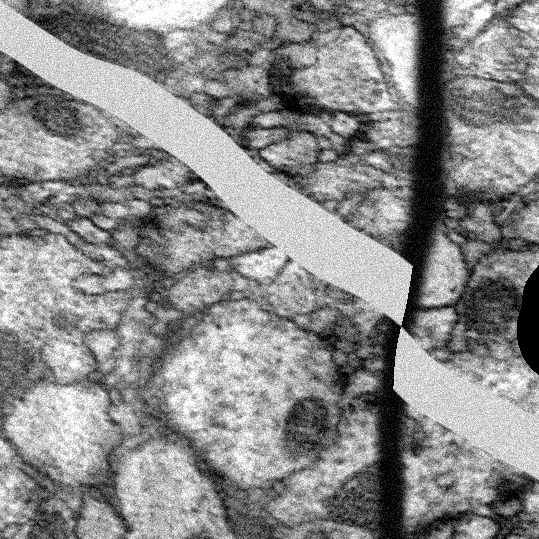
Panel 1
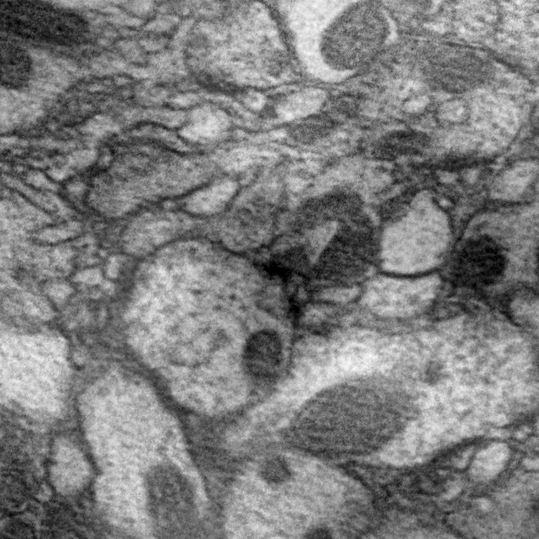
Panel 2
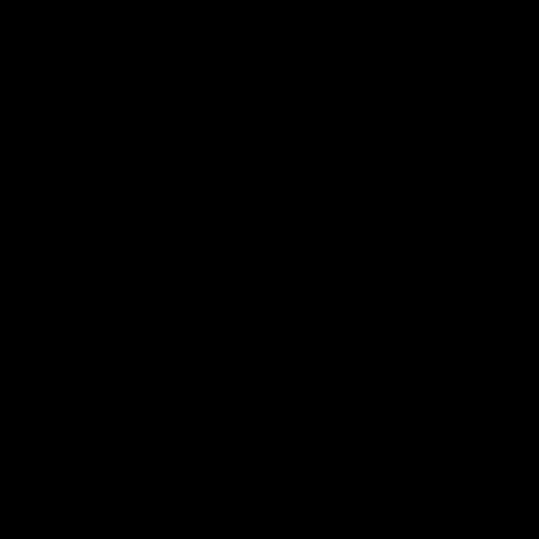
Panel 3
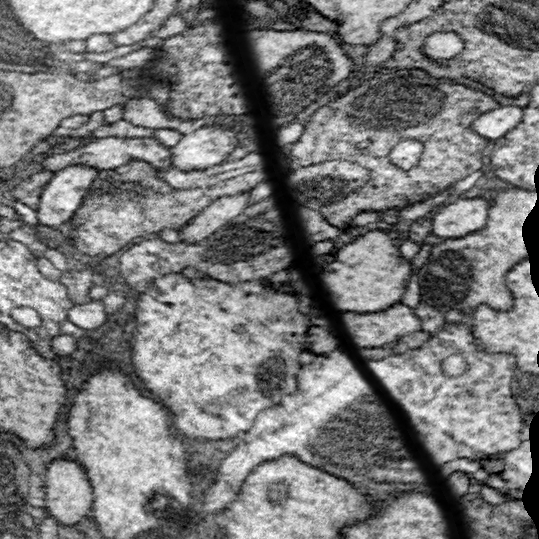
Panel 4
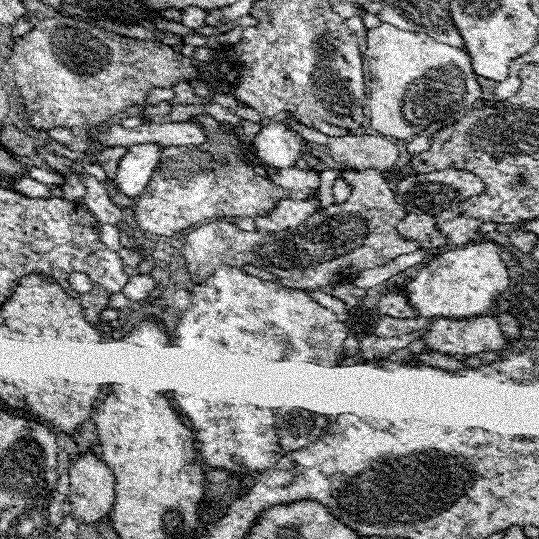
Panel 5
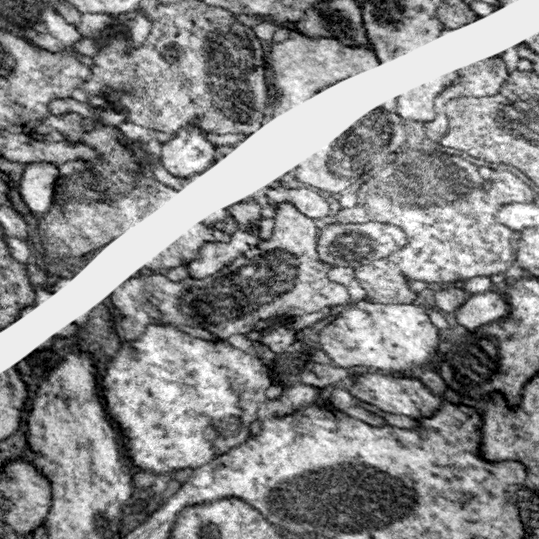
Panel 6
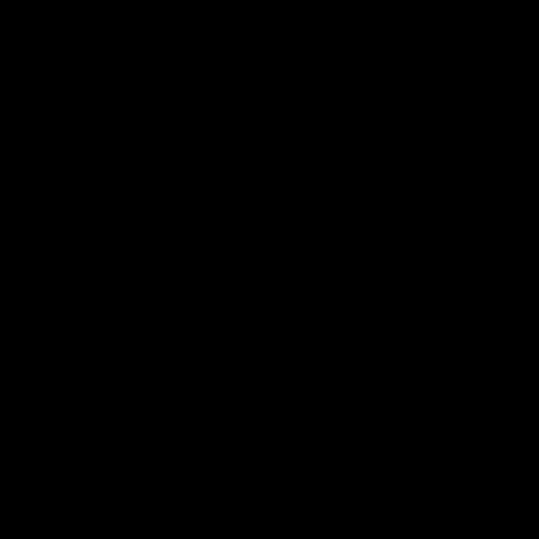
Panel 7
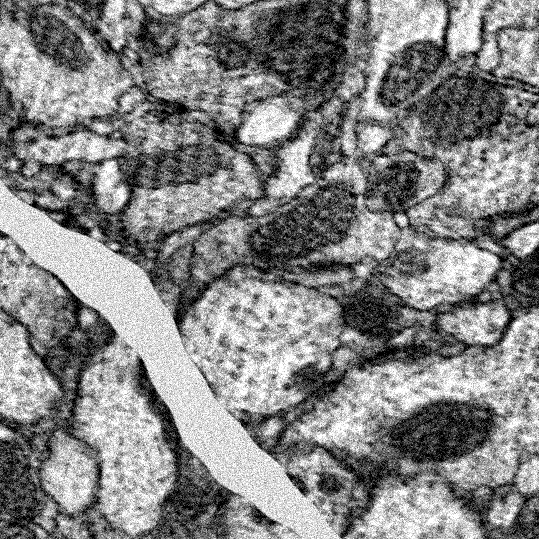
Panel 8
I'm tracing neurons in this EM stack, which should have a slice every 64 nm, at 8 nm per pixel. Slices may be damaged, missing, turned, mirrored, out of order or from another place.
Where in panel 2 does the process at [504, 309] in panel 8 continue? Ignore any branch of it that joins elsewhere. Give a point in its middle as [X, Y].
[390, 297]

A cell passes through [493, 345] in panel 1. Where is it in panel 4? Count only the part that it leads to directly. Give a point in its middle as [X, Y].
[432, 319]

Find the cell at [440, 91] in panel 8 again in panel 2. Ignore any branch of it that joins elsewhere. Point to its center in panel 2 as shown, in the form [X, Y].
[496, 111]

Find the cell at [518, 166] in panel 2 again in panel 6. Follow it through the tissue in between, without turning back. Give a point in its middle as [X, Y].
[489, 307]

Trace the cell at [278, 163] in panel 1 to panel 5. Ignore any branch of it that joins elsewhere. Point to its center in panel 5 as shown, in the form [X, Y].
[278, 145]

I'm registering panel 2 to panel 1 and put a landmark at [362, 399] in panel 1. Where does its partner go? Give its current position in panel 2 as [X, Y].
[311, 330]

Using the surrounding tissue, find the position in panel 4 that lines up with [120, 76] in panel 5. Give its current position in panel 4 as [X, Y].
[25, 110]

